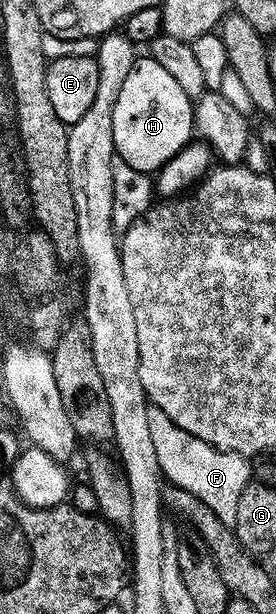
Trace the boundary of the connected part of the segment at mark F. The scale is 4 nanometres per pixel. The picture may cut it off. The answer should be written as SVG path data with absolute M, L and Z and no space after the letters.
M153 406L148 410L148 430L152 433L152 446L156 446L156 458L163 477L173 487L188 490L188 494L200 498L200 502L220 518L220 522L233 526L240 494L244 494L244 486L252 480L251 461L239 452L222 452L188 434L188 430L180 430L164 410Z

